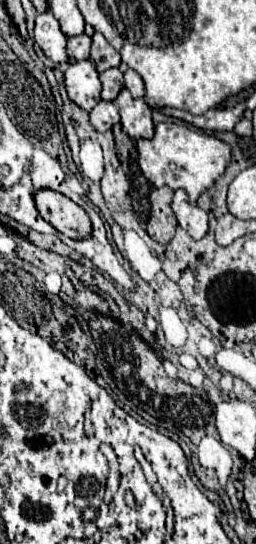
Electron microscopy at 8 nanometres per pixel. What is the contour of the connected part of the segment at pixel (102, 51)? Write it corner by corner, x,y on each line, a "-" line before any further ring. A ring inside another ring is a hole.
95,33
93,35
91,61
95,63
95,67
97,67
99,73
103,73
105,69
111,69
111,67
119,67
121,65
119,53
107,43
107,39
101,33

